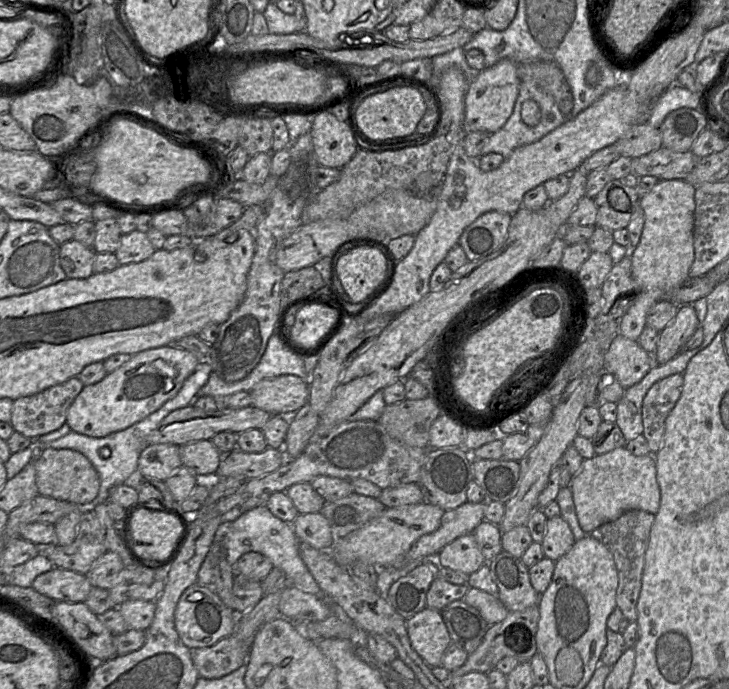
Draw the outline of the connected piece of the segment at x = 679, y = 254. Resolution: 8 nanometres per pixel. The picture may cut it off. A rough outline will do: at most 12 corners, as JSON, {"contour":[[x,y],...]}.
{"contour":[[659,182],[640,195],[630,249],[640,286],[619,321],[637,341],[649,310],[689,279],[696,187]]}

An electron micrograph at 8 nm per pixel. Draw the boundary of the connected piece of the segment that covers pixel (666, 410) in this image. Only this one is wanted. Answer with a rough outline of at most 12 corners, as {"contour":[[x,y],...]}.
{"contour":[[683,374],[652,385],[642,403],[650,454],[661,448],[665,421],[681,396]]}

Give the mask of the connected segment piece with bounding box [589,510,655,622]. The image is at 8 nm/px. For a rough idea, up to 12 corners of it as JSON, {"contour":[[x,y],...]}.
{"contour":[[630,510],[589,534],[613,555],[616,607],[637,620],[655,515]]}

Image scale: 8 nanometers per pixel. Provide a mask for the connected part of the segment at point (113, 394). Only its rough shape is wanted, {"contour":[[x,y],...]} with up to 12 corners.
{"contour":[[139,352],[84,386],[71,431],[122,431],[175,397],[199,362]]}

